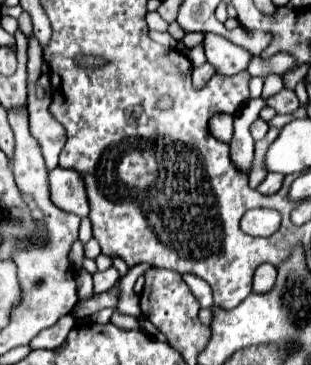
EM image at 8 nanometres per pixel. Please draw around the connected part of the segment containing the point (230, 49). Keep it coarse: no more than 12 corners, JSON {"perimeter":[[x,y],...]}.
{"perimeter":[[212,32],[204,38],[216,74],[246,70],[254,54]]}

